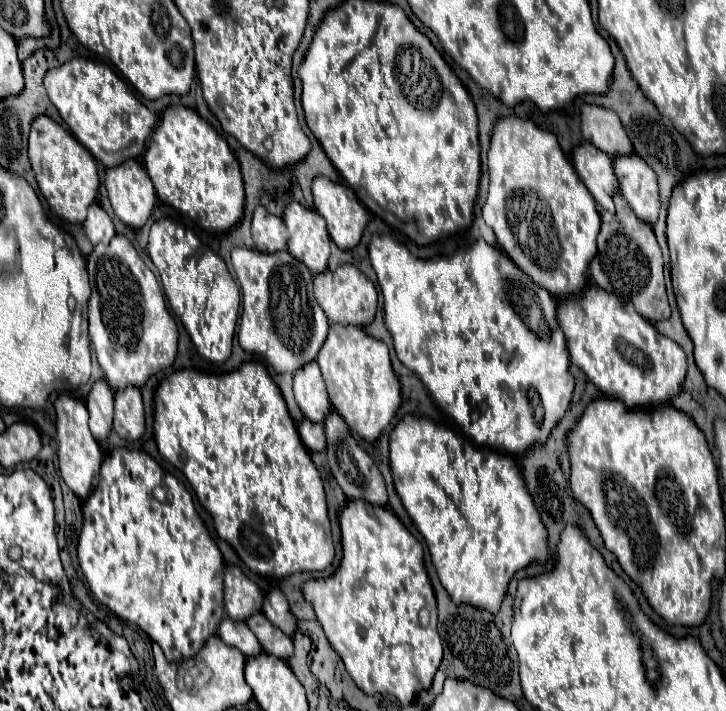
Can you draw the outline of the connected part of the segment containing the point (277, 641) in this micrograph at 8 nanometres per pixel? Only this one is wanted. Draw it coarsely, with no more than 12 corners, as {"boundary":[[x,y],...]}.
{"boundary":[[264,614],[246,620],[264,652],[286,660],[292,638],[272,626]]}

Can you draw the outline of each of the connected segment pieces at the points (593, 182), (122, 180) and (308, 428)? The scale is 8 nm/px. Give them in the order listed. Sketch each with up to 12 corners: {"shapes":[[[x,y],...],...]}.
{"shapes":[[[582,142],[574,148],[578,176],[604,210],[618,190],[612,158]],[[138,160],[108,168],[104,186],[116,216],[140,230],[156,190]],[[298,424],[298,434],[310,452],[326,450],[324,424]]]}

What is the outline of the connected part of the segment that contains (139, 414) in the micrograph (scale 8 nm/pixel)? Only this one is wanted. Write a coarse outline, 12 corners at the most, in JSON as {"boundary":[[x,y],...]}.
{"boundary":[[138,388],[116,392],[114,430],[128,442],[144,434]]}

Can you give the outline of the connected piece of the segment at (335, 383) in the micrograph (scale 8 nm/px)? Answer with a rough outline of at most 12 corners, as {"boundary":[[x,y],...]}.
{"boundary":[[332,324],[316,358],[332,408],[366,442],[402,404],[388,348]]}

